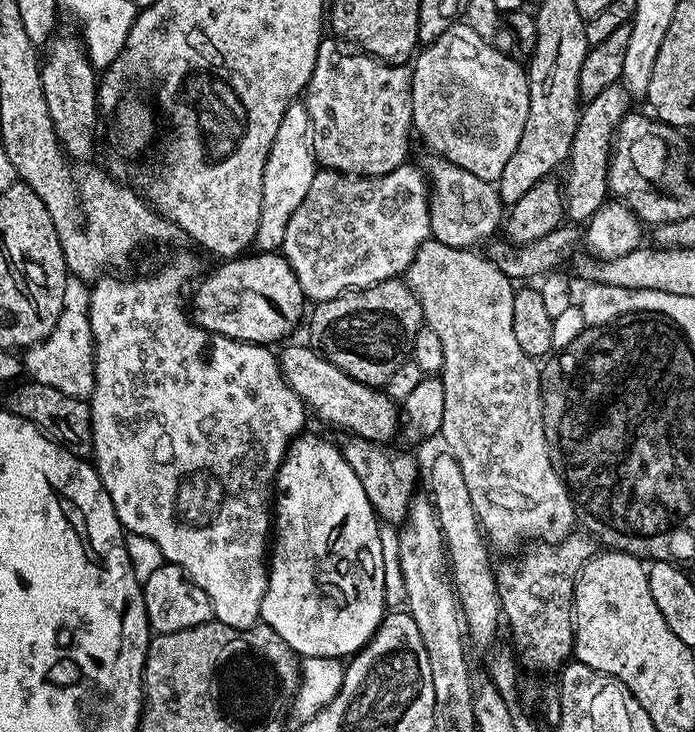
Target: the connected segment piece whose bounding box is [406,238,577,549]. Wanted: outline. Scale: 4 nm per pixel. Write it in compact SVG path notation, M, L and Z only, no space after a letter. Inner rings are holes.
M430 238L414 254L406 273L408 288L416 295L424 311L424 324L430 330L434 330L434 334L438 334L438 339L442 341L444 409L442 410L442 426L439 435L444 436L445 442L448 443L445 444L447 451L451 452L454 459L461 464L462 475L466 478L470 502L473 503L479 526L492 544L494 542L500 548L517 547L516 549L519 549L525 542L559 542L573 531L572 524L577 523L576 506L572 503L572 496L568 493L568 488L561 480L548 453L544 419L542 418L542 402L540 401L540 368L537 361L526 355L522 346L518 346L518 338L514 338L514 294L516 293L514 281L506 274L502 274L502 270L498 270L498 266L493 260L489 260L487 255L480 253L479 256L478 253L479 251L476 250L446 246L442 242Z

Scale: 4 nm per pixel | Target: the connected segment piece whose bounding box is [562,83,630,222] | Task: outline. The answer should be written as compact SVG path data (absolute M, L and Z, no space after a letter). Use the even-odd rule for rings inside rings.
M614 83L583 105L566 161L568 185L565 183L562 188L564 215L569 221L587 222L609 199L607 172L610 145L616 135L616 128L630 112L628 104L630 105L628 93L619 83Z

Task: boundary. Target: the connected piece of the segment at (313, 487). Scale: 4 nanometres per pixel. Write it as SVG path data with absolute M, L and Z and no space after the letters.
M301 434L288 446L288 452L280 463L274 485L274 535L270 540L270 559L268 561L268 585L266 594L260 603L260 620L269 624L290 646L297 656L335 656L337 658L351 658L360 649L367 646L370 638L378 630L386 615L384 602L384 567L382 566L382 538L380 537L381 521L378 519L370 498L366 498L366 490L362 490L362 482L358 482L358 474L346 462L339 447L320 436Z

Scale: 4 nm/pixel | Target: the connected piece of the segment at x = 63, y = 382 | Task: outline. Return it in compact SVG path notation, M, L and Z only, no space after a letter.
M72 306L65 307L64 313L58 318L54 330L42 342L31 344L22 352L22 368L28 372L37 384L54 386L54 390L62 390L62 394L91 397L94 378L94 357L96 345L92 342L92 331L87 311L80 312Z

